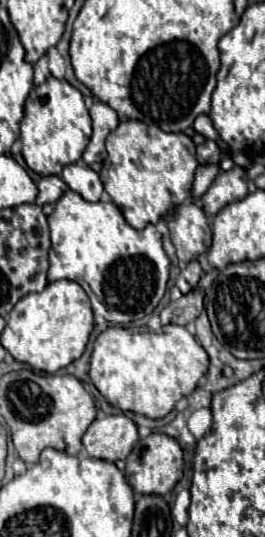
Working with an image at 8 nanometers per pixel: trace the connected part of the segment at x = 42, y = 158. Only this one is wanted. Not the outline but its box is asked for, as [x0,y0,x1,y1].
[20,77,92,177]

